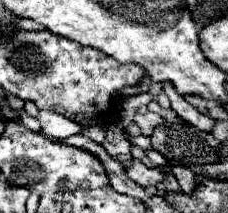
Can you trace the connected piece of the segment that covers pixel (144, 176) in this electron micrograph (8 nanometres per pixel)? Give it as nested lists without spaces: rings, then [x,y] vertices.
[[[130,159],[124,169],[126,169],[128,177],[130,177],[132,181],[136,181],[138,185],[142,185],[142,187],[146,187],[146,185],[156,185],[156,183],[160,183],[160,181],[164,179],[164,175],[162,175],[160,169],[148,169],[146,165],[142,165],[142,163],[136,161],[136,159]]]

